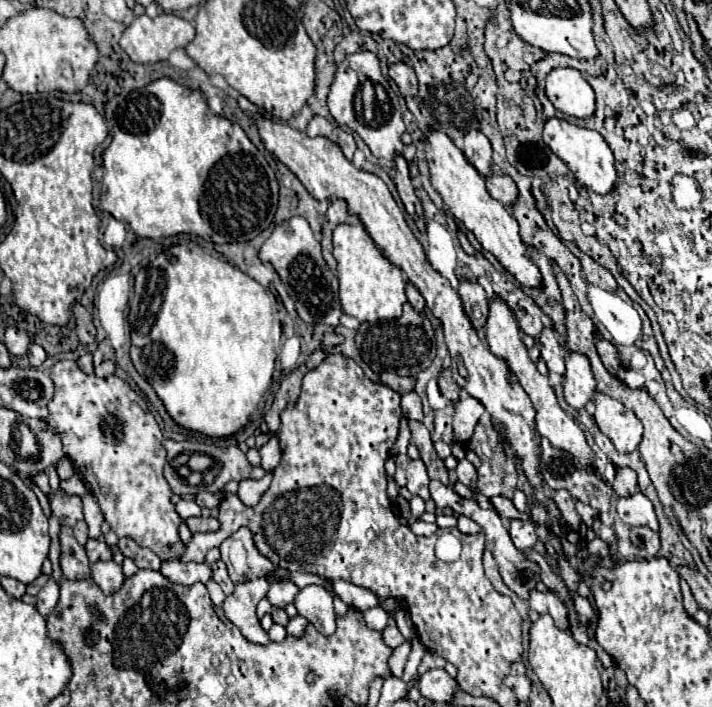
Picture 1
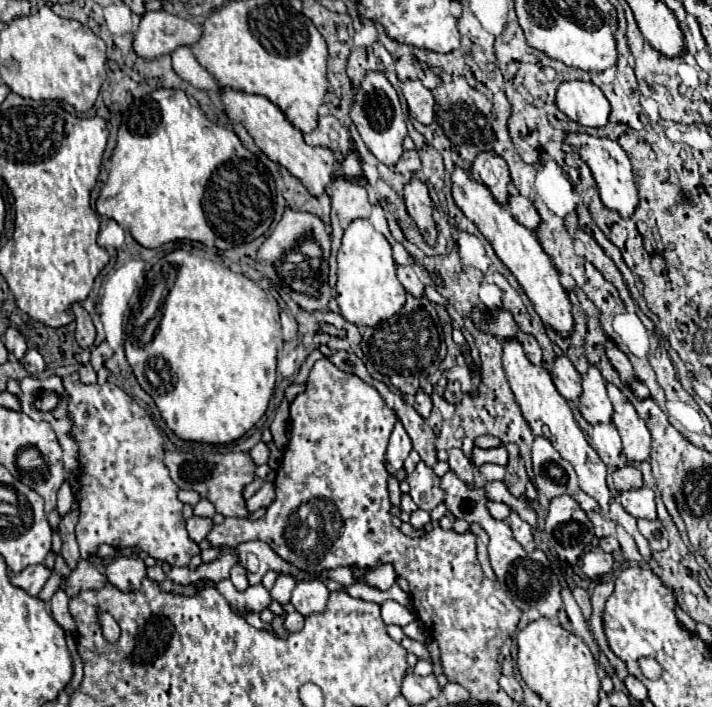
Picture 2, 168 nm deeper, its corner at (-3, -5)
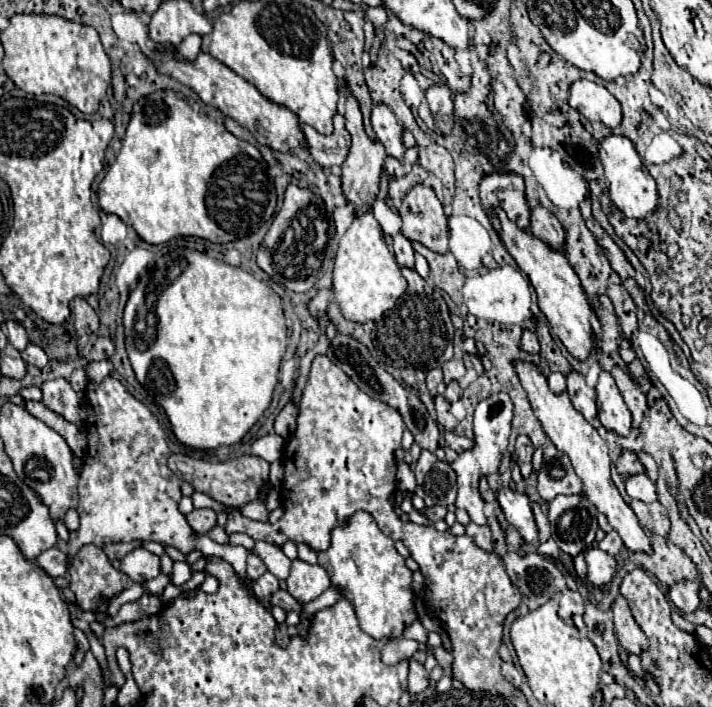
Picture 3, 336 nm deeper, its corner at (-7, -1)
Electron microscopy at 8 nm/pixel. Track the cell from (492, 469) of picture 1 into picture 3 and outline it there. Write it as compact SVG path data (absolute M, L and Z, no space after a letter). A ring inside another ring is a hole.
M519 436L517 442L515 442L515 454L517 454L517 464L521 468L521 474L523 478L527 480L531 476L531 456L533 456L533 446L531 446L531 440L527 436Z

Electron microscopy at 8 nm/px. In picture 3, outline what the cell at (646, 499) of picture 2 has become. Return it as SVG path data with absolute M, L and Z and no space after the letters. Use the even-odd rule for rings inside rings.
M647 474L631 476L625 484L627 484L627 494L633 500L641 500L641 502L655 502L657 500L655 484L647 478Z

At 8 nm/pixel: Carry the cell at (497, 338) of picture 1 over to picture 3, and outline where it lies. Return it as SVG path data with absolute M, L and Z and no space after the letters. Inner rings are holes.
M515 360L515 370L519 374L521 386L525 388L531 408L537 416L537 420L541 422L547 438L557 446L557 450L565 452L571 458L571 464L577 472L577 476L583 480L585 486L585 496L597 506L597 510L601 514L607 516L609 524L613 526L613 530L617 530L617 534L621 536L621 540L625 542L625 546L629 550L639 550L639 552L651 552L651 540L645 536L643 528L639 526L639 520L635 516L635 512L629 508L629 504L621 498L619 490L615 488L609 468L611 468L611 460L607 454L607 444L603 442L603 438L597 434L597 430L583 418L583 414L579 414L567 392L555 394L549 384L547 378L543 376L543 372L533 364L533 362L523 362L523 360Z

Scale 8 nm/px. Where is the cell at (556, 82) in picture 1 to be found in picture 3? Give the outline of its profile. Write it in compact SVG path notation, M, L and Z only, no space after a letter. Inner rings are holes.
M575 80L569 88L569 106L589 122L603 122L609 128L621 122L621 104L605 86L591 80Z

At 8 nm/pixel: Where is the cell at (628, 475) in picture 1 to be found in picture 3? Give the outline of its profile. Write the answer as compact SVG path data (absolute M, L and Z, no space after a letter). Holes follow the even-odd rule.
M621 452L619 460L617 460L617 472L623 480L635 476L635 474L643 474L645 468L641 466L641 462L637 460L637 454L635 452Z

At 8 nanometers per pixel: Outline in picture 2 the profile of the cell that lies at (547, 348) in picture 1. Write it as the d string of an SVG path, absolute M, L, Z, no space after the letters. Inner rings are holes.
M565 356L557 358L553 364L553 382L565 400L571 400L571 402L579 400L579 396L581 396L581 374L575 370L575 366Z

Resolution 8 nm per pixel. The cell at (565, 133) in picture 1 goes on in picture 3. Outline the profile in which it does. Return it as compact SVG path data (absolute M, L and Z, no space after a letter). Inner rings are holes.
M605 136L599 142L599 158L605 168L605 178L609 182L611 202L627 216L627 218L645 218L649 212L657 208L657 186L647 168L643 166L633 142L625 136Z

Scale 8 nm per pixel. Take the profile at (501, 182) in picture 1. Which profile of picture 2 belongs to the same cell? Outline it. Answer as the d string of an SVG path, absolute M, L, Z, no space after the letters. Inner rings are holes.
M515 194L515 196L509 198L509 212L513 214L513 218L519 224L523 224L529 230L535 230L541 224L541 218L539 218L533 202L527 200L527 198L523 198L523 196L519 196L519 194Z

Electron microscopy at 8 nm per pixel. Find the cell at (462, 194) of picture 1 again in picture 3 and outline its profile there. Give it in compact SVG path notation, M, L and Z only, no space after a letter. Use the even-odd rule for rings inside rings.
M493 208L493 214L499 220L499 238L505 246L505 250L515 258L517 266L529 276L529 282L535 288L537 300L539 300L539 308L545 314L551 334L555 334L563 346L569 350L571 356L575 356L577 360L585 360L593 348L593 330L589 324L589 316L591 316L591 304L579 284L577 274L573 272L569 260L565 258L565 254L561 250L551 250L551 246L547 246L547 242L535 238L531 232L515 226L515 222L511 222L507 218L507 214L503 214L503 210Z

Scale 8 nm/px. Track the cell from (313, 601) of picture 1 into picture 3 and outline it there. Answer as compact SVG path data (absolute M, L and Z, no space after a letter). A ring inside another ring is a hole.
M293 560L291 574L287 578L287 590L295 600L311 602L319 598L329 586L331 586L331 580L319 564Z

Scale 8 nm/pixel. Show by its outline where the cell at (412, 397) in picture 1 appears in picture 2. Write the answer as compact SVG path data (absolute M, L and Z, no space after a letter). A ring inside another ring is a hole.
M419 390L415 398L417 398L417 402L415 402L415 410L417 410L423 418L429 418L429 412L431 412L431 406L433 406L433 404L431 404L431 396L425 394L423 390Z

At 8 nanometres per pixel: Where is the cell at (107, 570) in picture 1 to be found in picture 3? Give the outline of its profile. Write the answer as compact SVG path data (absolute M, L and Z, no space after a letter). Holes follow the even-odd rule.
M135 548L121 560L119 570L125 572L133 582L147 582L161 574L159 572L159 556L143 550L143 548Z

